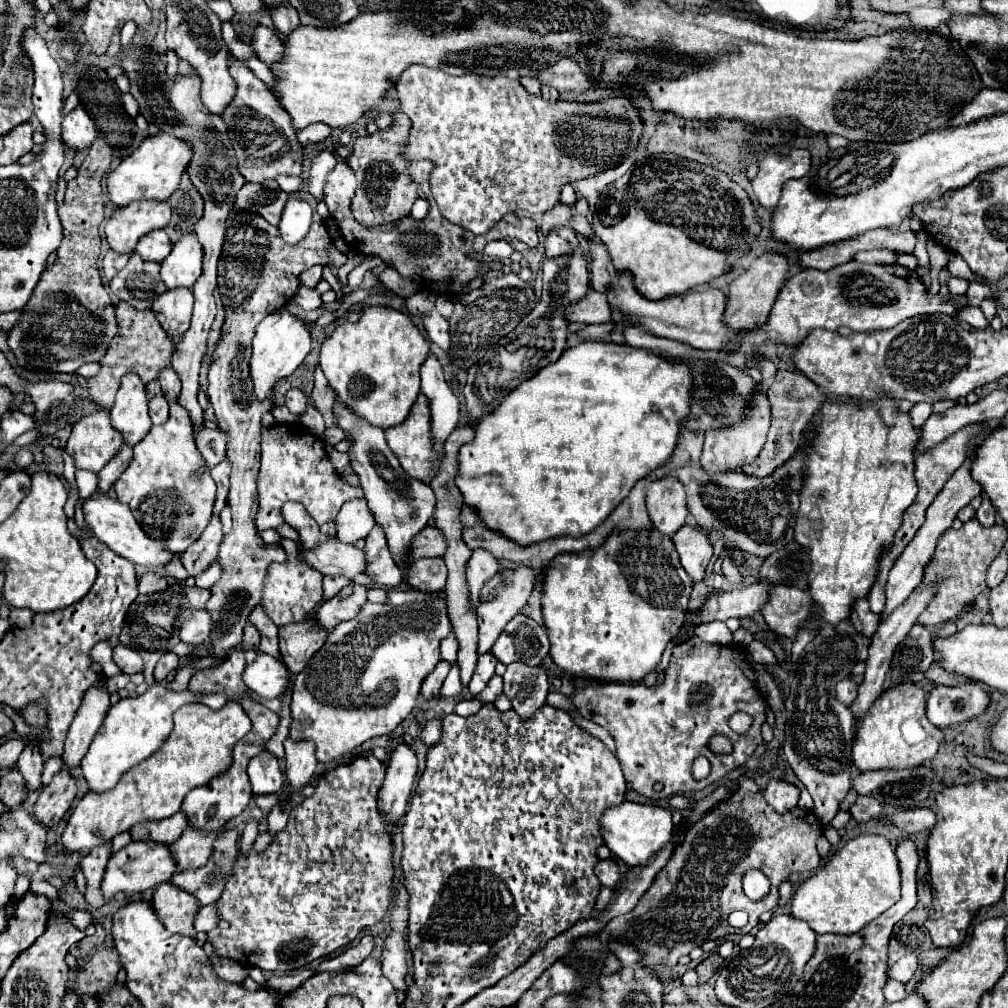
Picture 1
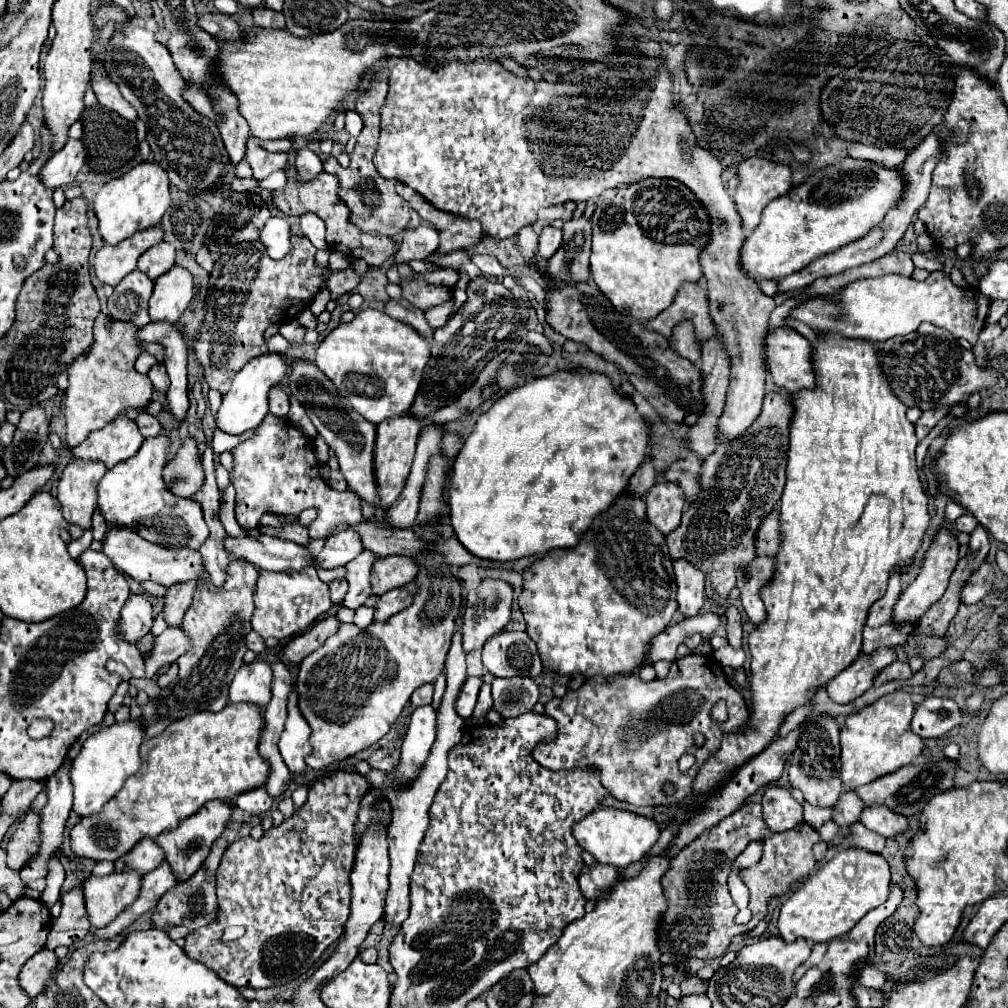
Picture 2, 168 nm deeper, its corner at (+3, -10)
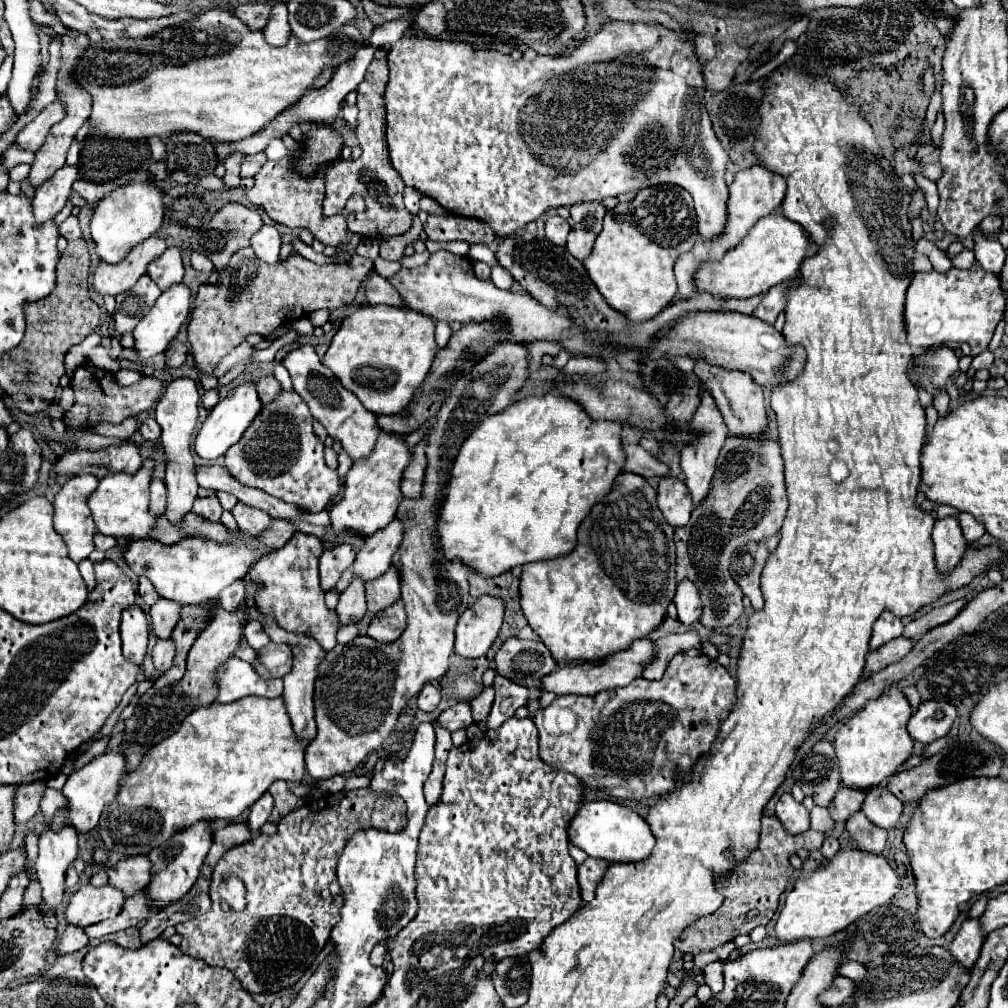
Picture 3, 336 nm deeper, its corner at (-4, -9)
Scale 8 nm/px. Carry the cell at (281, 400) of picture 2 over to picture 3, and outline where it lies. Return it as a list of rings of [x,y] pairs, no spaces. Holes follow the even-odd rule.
[[[262,376],[262,378],[256,378],[254,380],[254,386],[256,386],[256,392],[258,392],[258,398],[262,404],[270,404],[274,400],[274,396],[278,394],[278,390],[282,388],[280,382],[274,378],[274,376]]]

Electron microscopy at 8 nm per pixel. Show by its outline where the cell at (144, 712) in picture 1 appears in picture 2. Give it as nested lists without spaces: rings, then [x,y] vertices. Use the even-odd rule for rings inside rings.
[[[127,719],[123,723],[113,723],[109,727],[101,727],[93,735],[89,735],[81,747],[81,753],[73,759],[71,781],[75,789],[73,809],[81,817],[97,813],[125,783],[127,777],[135,775],[141,765],[141,743],[145,741],[145,723],[143,719]]]

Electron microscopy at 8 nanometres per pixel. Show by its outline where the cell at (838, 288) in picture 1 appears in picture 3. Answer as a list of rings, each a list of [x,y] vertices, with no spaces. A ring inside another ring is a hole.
[[[976,262],[970,270],[958,270],[950,268],[946,274],[942,272],[920,272],[914,276],[914,280],[908,286],[906,292],[906,328],[908,328],[908,342],[914,348],[930,348],[942,342],[966,342],[972,348],[972,358],[984,352],[994,336],[994,330],[998,322],[1004,318],[1006,312],[1006,300],[1000,290],[1000,280],[994,278],[994,274],[982,270],[982,266]]]

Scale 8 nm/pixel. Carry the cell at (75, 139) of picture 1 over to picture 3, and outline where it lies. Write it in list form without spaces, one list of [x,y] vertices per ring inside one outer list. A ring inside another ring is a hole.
[[[64,166],[54,174],[54,178],[44,182],[42,188],[36,188],[36,194],[32,198],[32,212],[36,226],[42,226],[44,222],[52,220],[64,208],[72,192],[72,182],[76,178],[78,178],[78,168]]]

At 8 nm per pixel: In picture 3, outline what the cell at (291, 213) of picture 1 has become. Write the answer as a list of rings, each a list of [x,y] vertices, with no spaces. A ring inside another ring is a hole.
[[[262,226],[254,234],[254,238],[250,240],[250,246],[252,246],[258,260],[268,262],[268,264],[278,262],[282,240],[280,240],[280,234],[278,234],[276,226]]]

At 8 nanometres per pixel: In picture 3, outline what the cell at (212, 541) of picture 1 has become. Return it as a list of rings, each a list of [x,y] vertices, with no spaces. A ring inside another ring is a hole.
[[[160,598],[154,606],[150,606],[150,620],[152,620],[152,634],[156,638],[170,638],[170,630],[176,626],[178,622],[178,610],[182,606],[178,606],[176,602],[166,602],[164,598]]]

